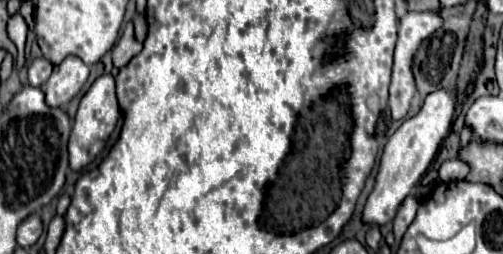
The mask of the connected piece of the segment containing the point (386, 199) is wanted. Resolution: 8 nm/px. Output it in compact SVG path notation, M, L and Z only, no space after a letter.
M434 91L424 99L418 115L412 119L406 119L400 125L400 129L388 139L380 159L380 169L376 175L374 189L368 195L368 201L364 205L364 213L362 213L364 223L386 225L394 221L398 207L402 205L402 201L408 197L412 187L420 181L420 177L426 173L426 169L434 161L438 147L442 143L442 137L446 137L450 131L452 115L454 115L454 97L448 91Z

